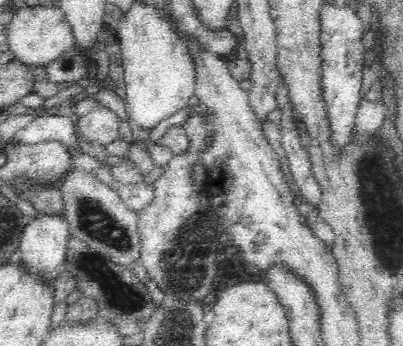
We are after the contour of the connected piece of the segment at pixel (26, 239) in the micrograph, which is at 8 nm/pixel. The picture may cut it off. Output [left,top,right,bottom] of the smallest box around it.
[17,212,69,281]

